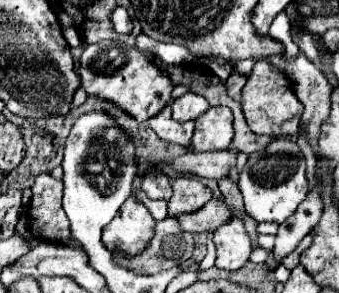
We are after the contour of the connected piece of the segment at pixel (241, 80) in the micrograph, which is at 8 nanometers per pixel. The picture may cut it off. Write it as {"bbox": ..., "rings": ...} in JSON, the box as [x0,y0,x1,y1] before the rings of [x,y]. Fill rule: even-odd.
{"bbox":[225,67,246,103],"rings":[[[233,67],[229,78],[225,82],[228,95],[238,103],[241,103],[242,88],[245,86],[246,81],[246,76],[241,75],[237,68]]]}

